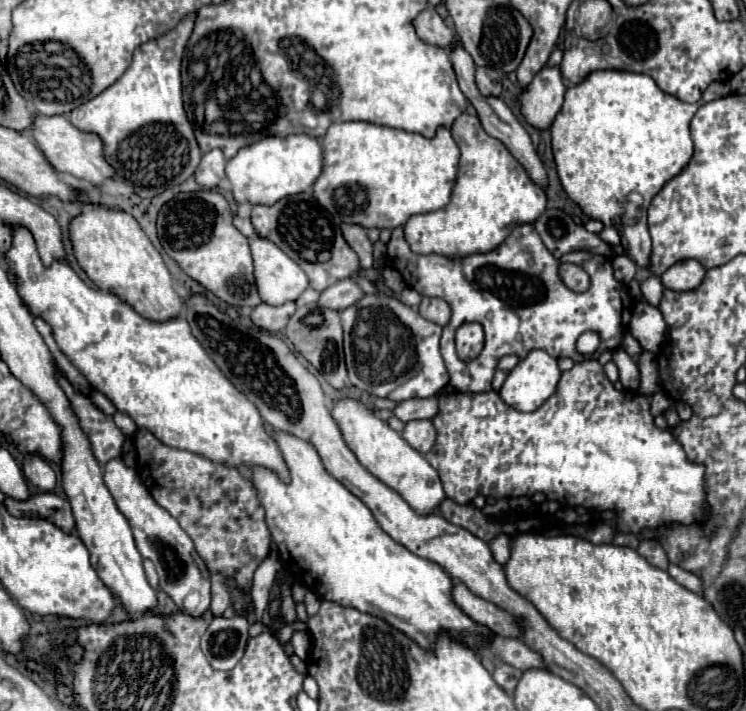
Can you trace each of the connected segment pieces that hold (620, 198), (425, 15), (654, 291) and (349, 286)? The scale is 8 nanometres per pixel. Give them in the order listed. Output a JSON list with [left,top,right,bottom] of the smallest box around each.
[[550,70,730,268],[414,6,454,48],[640,276,664,306],[318,280,364,310]]

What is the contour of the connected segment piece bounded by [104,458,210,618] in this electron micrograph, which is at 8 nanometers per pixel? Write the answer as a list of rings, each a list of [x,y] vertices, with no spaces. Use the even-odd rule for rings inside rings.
[[[114,458],[106,464],[104,482],[110,494],[114,496],[118,510],[130,522],[138,552],[154,562],[162,590],[174,600],[180,612],[186,612],[194,618],[204,616],[204,612],[210,610],[210,572],[204,560],[198,556],[190,536],[186,536],[180,524],[162,506],[154,502],[146,484],[142,484],[138,472],[134,468],[124,466],[122,458]]]

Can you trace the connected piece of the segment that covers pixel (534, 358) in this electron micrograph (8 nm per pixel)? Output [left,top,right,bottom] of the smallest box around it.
[500,350,560,412]

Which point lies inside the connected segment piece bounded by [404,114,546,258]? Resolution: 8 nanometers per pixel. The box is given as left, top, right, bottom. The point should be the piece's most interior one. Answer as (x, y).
(492, 194)

